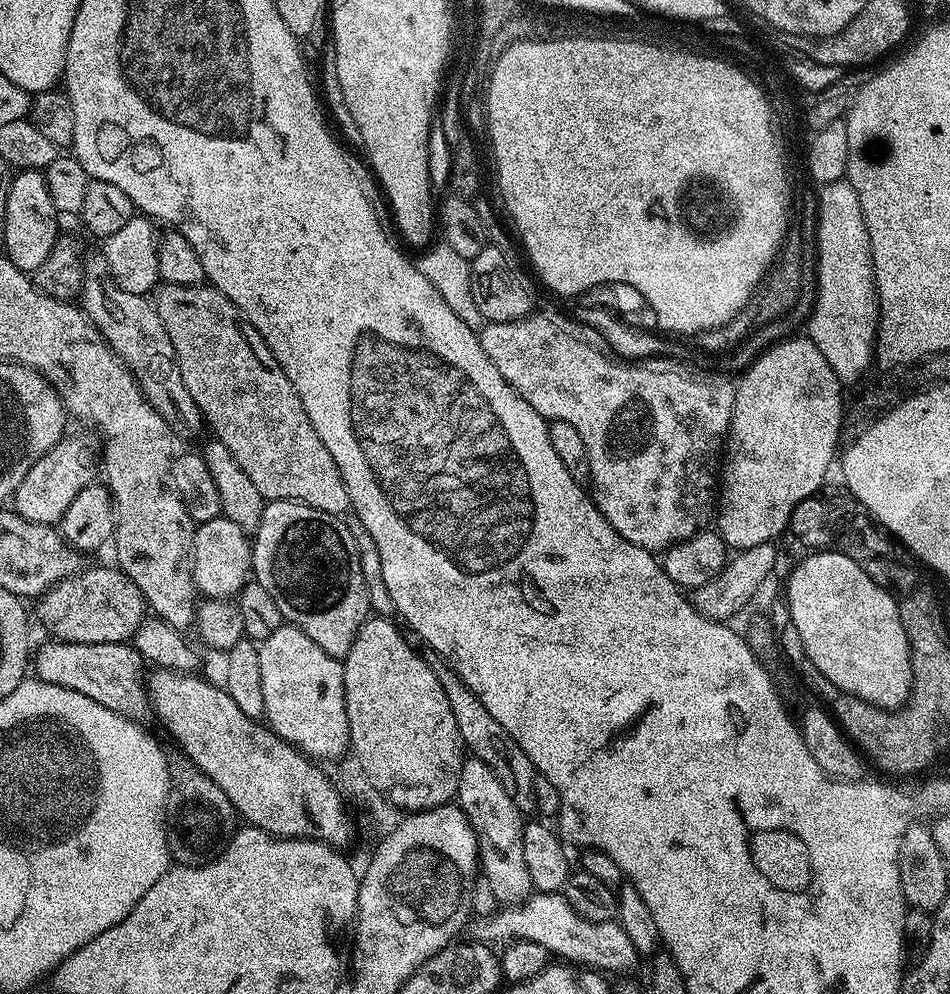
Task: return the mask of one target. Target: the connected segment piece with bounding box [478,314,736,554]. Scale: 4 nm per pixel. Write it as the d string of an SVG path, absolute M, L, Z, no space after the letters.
M529 314L523 320L511 320L510 322L485 323L480 329L480 345L486 350L486 358L498 366L498 374L506 378L506 382L538 414L545 420L551 422L561 420L570 422L578 434L582 434L582 442L586 442L586 454L590 458L590 481L591 491L594 493L596 508L626 538L626 542L634 542L634 546L642 546L646 551L653 554L663 553L680 540L690 538L696 532L705 531L713 523L714 513L718 507L718 469L722 464L722 449L726 444L728 427L732 421L734 410L734 398L736 397L736 384L723 371L707 372L704 368L695 368L692 364L683 364L685 361L680 358L649 358L643 362L617 362L611 355L603 356L596 348L583 344L576 336L571 336L564 328L559 328L548 316L536 316Z

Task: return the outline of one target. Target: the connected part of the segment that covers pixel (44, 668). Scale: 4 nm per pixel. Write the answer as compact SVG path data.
M47 642L34 652L34 676L42 682L75 690L94 698L102 706L120 712L129 718L140 718L149 711L148 689L145 677L140 676L142 661L131 643L123 644L65 644Z

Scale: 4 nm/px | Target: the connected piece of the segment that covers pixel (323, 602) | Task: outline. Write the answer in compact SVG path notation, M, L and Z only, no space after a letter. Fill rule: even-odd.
M296 500L265 503L262 522L252 540L251 575L259 584L266 586L274 602L278 602L278 610L282 610L285 621L293 628L301 628L331 656L343 658L350 650L358 630L369 619L367 588L356 540L341 517L326 514L309 504L299 504Z

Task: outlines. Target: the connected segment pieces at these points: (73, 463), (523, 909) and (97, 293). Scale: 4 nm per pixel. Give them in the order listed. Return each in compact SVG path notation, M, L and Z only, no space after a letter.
M65 438L46 453L34 466L30 466L30 474L22 478L14 497L14 510L22 518L38 524L59 525L66 514L70 502L78 498L78 490L93 483L92 456L88 452L72 452L71 439Z
M536 892L518 904L501 907L483 918L474 920L471 921L472 932L477 941L536 942L553 957L569 965L583 966L601 974L628 972L642 960L640 953L634 950L634 942L626 938L626 930L622 930L618 922L594 922L582 918L582 914L578 914L560 892Z
M96 250L93 256L91 253L85 259L82 307L88 313L93 326L102 334L105 342L124 359L128 369L135 374L140 389L143 390L150 406L154 406L154 410L158 410L158 414L162 414L162 418L167 422L173 433L196 432L199 428L202 428L200 411L194 402L194 398L190 398L190 390L186 390L186 386L182 382L182 374L176 361L174 346L170 346L170 334L166 334L166 326L162 326L162 318L158 318L155 303L147 295L130 294L123 286L116 283L103 251Z

